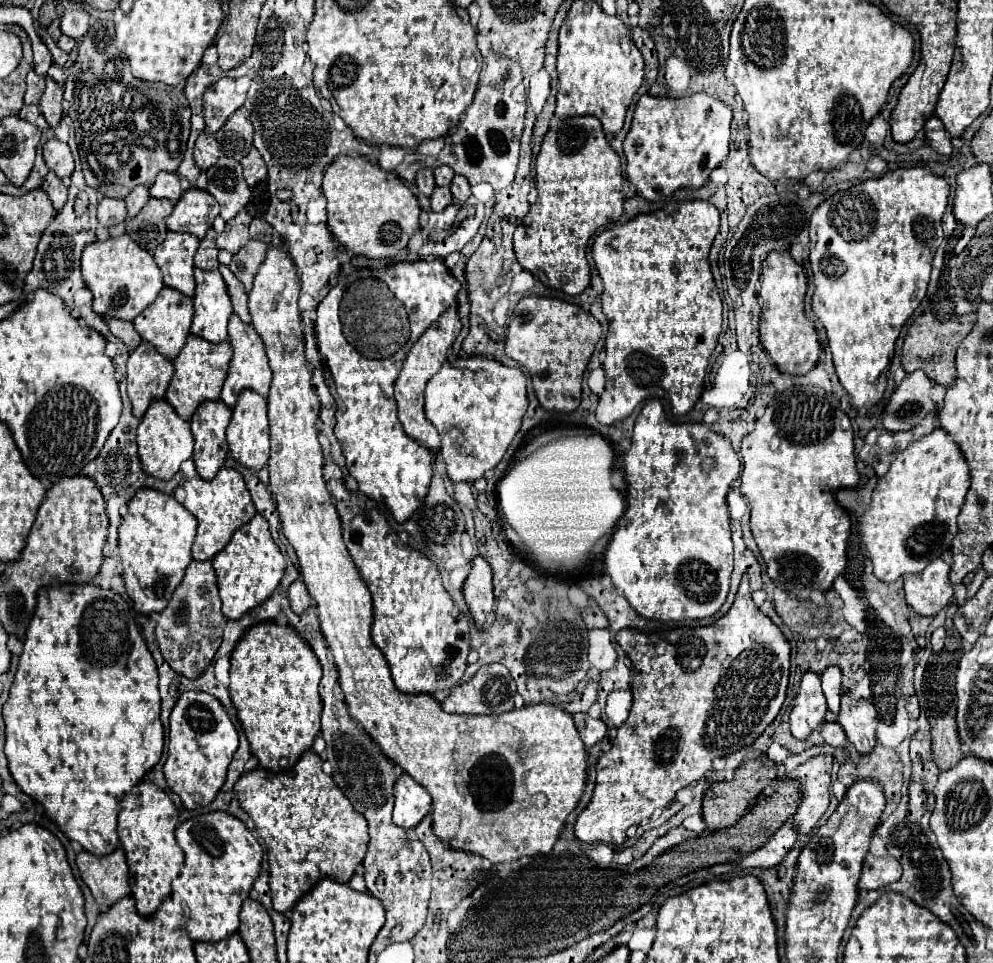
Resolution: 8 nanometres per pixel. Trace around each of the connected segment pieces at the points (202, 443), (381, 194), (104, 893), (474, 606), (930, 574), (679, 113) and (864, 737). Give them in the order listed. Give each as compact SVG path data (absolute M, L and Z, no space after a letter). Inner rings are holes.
M221 400L203 402L191 418L191 432L195 438L193 462L197 466L197 474L203 480L213 480L227 456L227 440L225 428L231 422L233 410L225 406Z
M339 156L325 172L323 194L327 196L327 224L333 236L353 254L363 254L367 258L393 258L399 250L403 250L419 228L419 202L413 192L403 184L403 180L395 172L381 170L373 160L365 156Z
M121 848L103 858L81 852L77 854L77 868L83 882L89 886L95 902L103 910L111 908L117 900L129 896L129 870L125 862L125 852Z
M477 554L471 560L471 572L463 584L463 594L465 594L465 600L469 604L469 610L477 628L483 628L487 612L491 612L493 602L495 602L491 578L493 578L493 572L491 572L489 562Z
M937 558L923 572L905 576L905 596L919 616L935 616L953 598L949 564Z
M703 92L683 98L643 94L637 102L631 130L623 140L627 178L649 202L659 202L683 186L701 188L711 170L729 152L731 118L733 110L727 104Z
M843 696L837 722L845 728L847 740L859 754L867 754L875 748L877 712L869 700L855 700L851 696Z

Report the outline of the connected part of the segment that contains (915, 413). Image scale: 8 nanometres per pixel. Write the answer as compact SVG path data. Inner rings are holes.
M921 370L907 374L901 386L891 394L881 418L883 428L889 432L899 432L911 430L919 424L935 408L935 402L929 398L931 386L933 382Z

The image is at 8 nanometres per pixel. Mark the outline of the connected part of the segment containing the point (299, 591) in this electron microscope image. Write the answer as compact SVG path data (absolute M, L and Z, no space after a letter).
M299 578L299 580L295 580L295 582L289 586L287 594L289 594L291 610L293 610L295 614L303 614L303 612L305 612L305 608L311 604L309 590L307 590L307 586L303 584L303 580L301 580L301 578Z

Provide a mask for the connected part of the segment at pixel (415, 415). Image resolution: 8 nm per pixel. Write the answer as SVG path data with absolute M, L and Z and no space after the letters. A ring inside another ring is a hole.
M457 306L447 308L447 312L443 312L443 316L439 316L439 320L427 328L427 332L423 332L423 336L413 344L411 352L407 354L403 368L395 380L395 400L399 404L399 420L407 432L407 436L425 442L429 446L429 450L439 450L439 434L435 430L435 426L427 420L425 416L425 404L423 404L423 390L425 384L429 382L429 378L441 368L441 364L447 358L447 350L451 348L453 340L457 338L461 330L461 320L457 314Z

